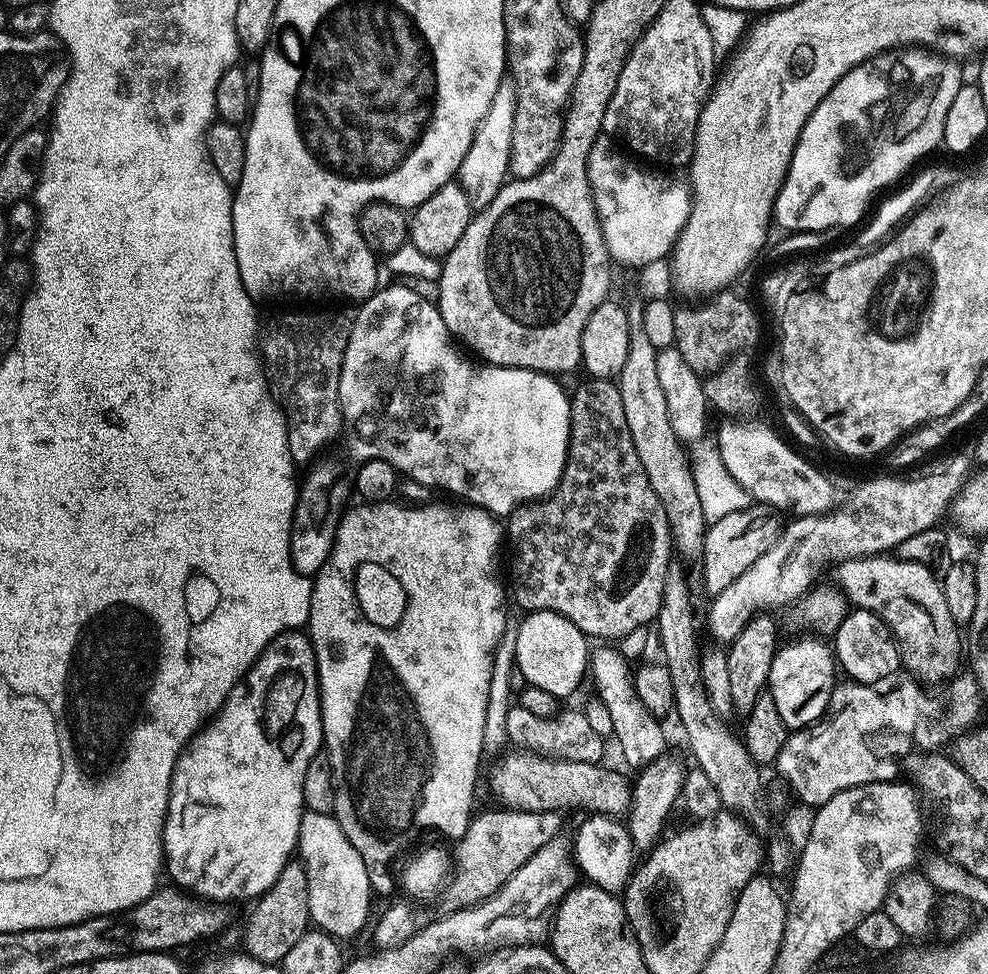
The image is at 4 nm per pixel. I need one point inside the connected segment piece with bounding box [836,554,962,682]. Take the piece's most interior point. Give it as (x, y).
(909, 597)

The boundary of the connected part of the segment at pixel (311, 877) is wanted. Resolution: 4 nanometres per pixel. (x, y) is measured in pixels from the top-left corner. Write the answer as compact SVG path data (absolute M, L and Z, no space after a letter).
M305 811L298 830L298 858L306 870L308 883L308 918L319 931L329 932L341 942L347 942L364 928L374 893L366 862L354 850L350 838L342 834L335 816Z

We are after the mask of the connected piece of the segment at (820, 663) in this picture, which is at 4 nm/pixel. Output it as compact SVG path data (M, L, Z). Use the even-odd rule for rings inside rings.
M804 636L801 640L792 640L789 644L781 643L776 649L774 662L770 666L766 690L774 698L774 703L778 706L778 714L782 714L782 722L786 722L789 730L807 728L815 724L828 711L832 690L838 683L838 665L833 649L829 645L827 648L822 641L815 640L815 638L820 638L812 636Z

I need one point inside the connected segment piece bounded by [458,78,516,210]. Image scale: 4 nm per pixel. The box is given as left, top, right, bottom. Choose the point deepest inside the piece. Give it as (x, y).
(484, 170)

